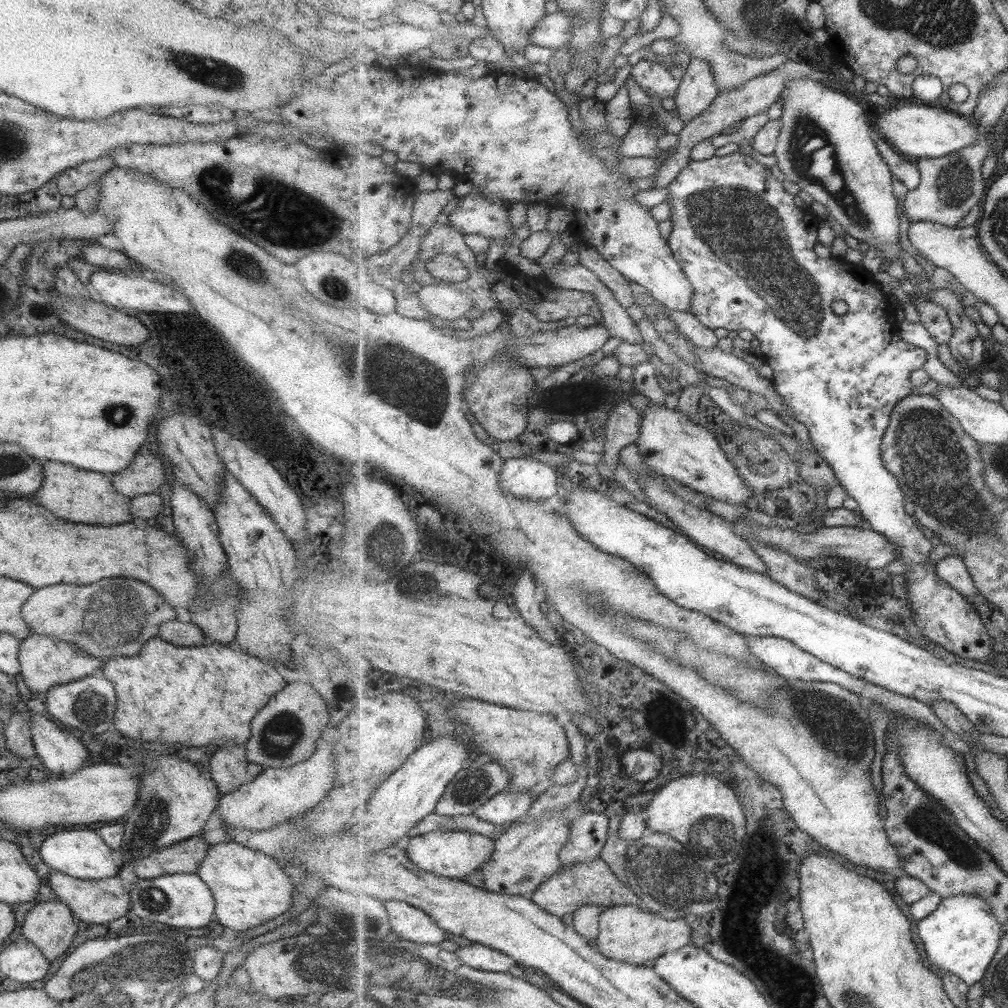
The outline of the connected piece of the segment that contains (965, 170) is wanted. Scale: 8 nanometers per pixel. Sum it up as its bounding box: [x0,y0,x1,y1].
[905,135,992,228]

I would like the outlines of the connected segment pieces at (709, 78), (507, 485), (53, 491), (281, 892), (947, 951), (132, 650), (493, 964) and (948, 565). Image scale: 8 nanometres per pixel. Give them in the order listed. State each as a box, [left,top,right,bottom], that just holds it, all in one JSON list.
[[675,58,721,124],[500,455,560,501],[36,462,134,526],[196,840,295,937],[917,895,1004,987],[21,578,179,659],[456,943,518,973],[935,556,982,599]]

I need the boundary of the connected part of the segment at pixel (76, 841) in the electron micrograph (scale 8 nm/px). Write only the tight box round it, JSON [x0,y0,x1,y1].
[40,828,120,880]

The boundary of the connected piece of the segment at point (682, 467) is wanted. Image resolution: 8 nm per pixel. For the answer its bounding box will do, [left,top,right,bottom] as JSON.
[638,402,756,507]

